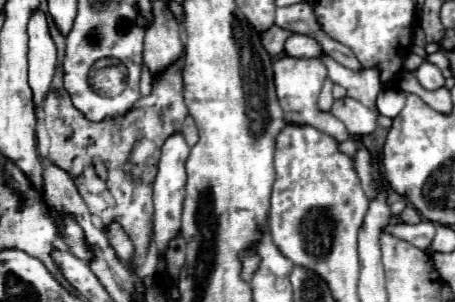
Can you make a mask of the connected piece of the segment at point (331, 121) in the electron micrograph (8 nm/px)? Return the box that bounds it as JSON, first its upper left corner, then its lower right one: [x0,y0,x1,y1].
[275,56,349,142]

